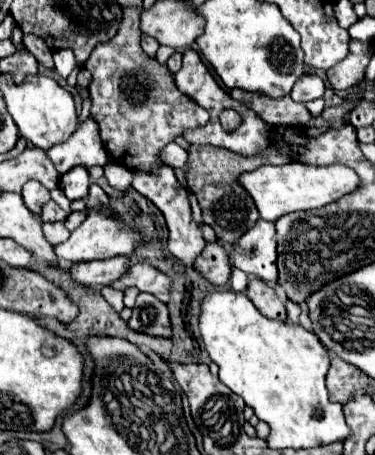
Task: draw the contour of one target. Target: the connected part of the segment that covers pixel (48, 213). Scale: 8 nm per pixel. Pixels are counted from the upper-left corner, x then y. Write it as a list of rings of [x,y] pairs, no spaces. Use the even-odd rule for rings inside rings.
[[[48,201],[42,207],[42,221],[60,221],[60,219],[66,219],[66,217],[68,215],[54,201]]]

